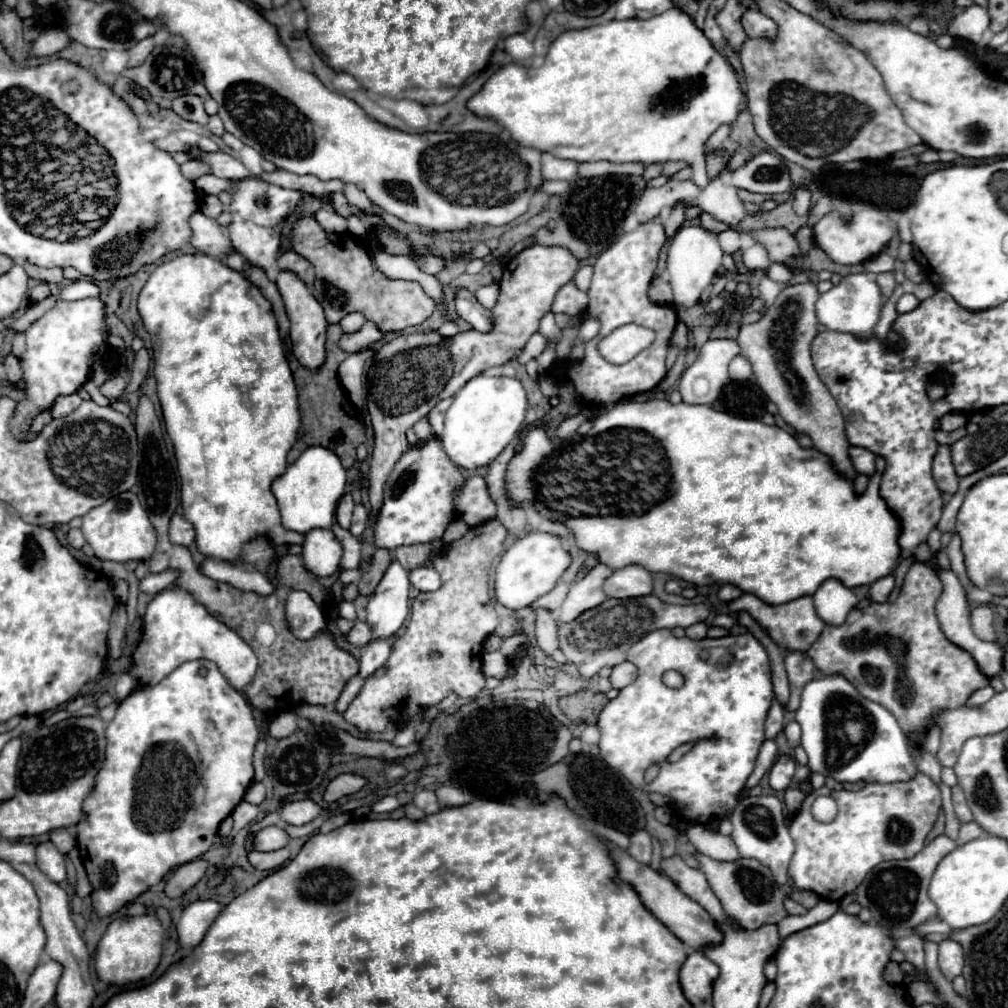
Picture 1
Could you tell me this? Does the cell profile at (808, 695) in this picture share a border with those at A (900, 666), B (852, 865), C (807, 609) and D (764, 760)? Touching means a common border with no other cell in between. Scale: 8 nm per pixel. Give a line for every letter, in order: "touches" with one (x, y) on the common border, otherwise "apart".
A: touches (874, 702)
B: touches (894, 781)
C: apart
D: apart

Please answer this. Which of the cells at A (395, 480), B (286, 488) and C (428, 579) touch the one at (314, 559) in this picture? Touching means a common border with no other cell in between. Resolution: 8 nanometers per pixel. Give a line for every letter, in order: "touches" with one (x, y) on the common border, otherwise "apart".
A: apart
B: touches (317, 528)
C: apart

